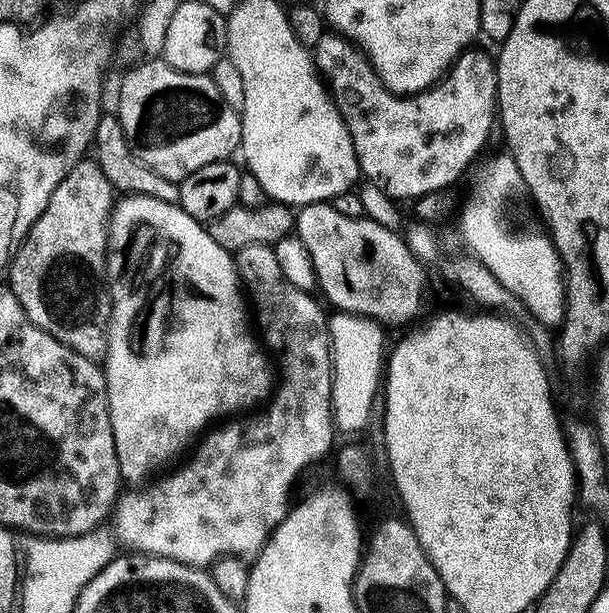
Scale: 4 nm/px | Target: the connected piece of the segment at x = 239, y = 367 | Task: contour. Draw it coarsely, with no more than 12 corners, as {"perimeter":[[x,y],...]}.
{"perimeter":[[117,197],[102,369],[125,483],[273,393],[233,255]]}

